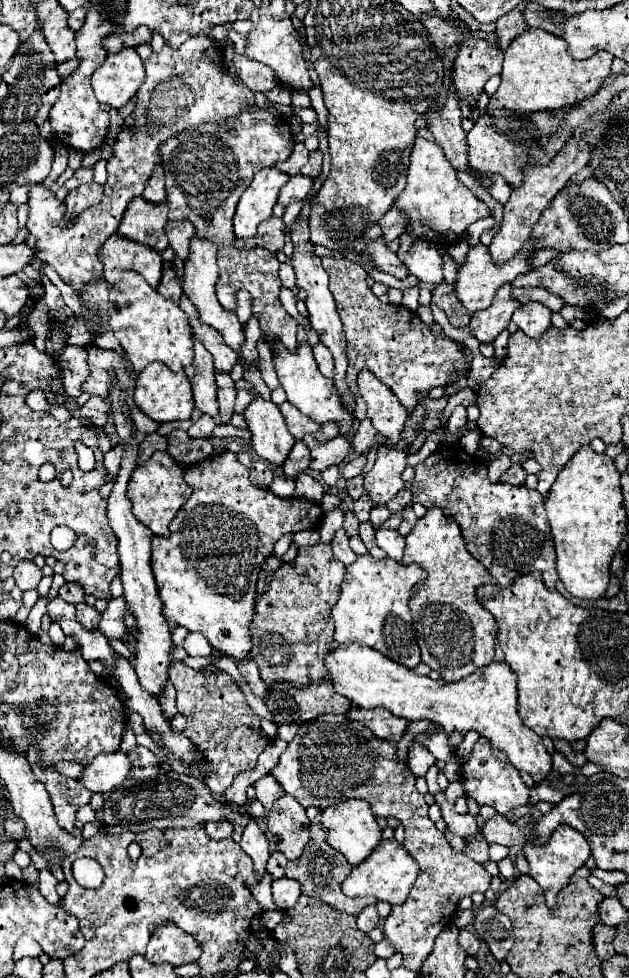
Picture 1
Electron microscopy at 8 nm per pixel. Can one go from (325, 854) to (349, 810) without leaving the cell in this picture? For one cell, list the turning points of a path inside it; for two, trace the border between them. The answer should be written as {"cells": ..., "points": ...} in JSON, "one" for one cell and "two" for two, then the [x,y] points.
{"cells":"two","points":[[319,819],[321,824],[327,829],[327,842],[346,857],[348,863],[353,866]]}

